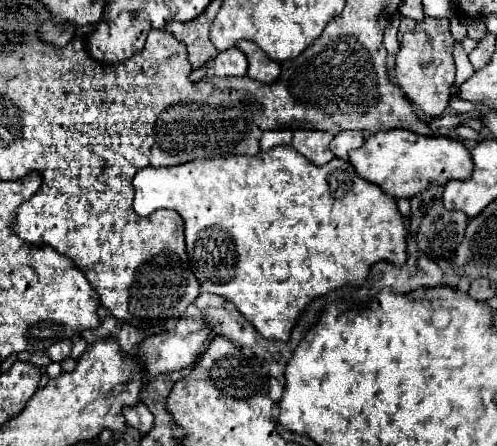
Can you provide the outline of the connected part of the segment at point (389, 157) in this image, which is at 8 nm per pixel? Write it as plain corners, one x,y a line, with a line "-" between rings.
387,130
371,134
365,144
353,154
349,154
349,162
355,172
379,186
391,198
413,198
431,186
445,186
449,180
465,180
473,172
473,160
469,150
451,138
445,136
419,136
409,130

